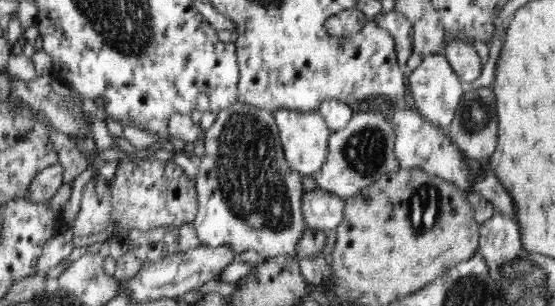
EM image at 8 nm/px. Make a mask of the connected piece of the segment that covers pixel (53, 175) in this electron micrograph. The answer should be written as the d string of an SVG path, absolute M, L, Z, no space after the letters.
M61 163L49 166L36 174L26 192L27 202L43 203L50 201L64 184L64 168Z

